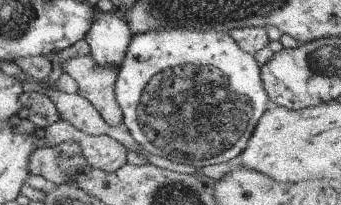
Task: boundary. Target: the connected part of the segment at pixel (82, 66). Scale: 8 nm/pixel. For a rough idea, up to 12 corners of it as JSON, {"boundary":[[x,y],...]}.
{"boundary":[[89,54],[61,69],[77,82],[108,126],[123,124],[114,94],[117,65],[99,65]]}

